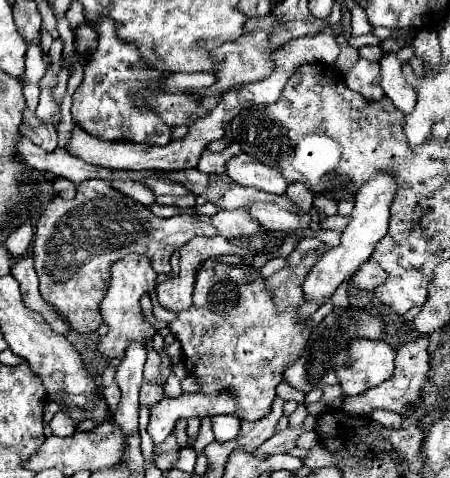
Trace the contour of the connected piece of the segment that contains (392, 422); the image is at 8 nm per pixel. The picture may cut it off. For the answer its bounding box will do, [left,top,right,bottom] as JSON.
[370,409,402,429]

